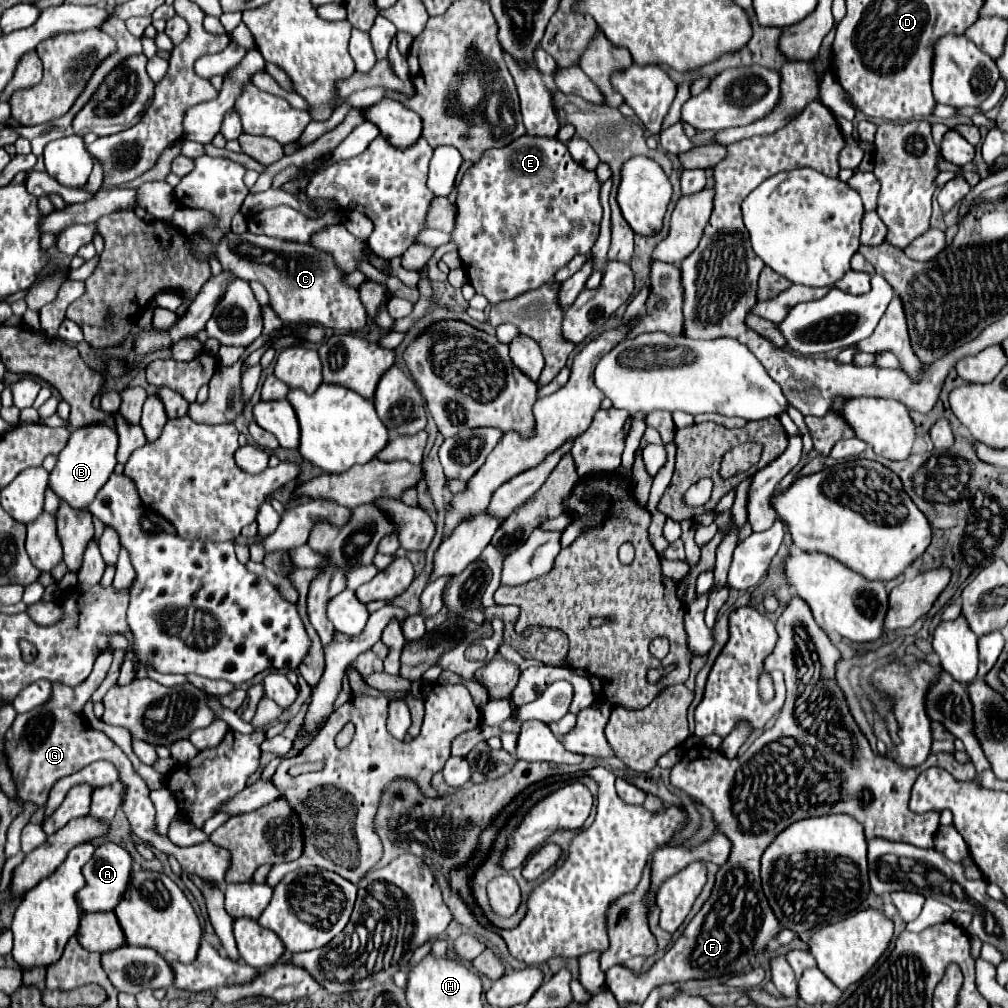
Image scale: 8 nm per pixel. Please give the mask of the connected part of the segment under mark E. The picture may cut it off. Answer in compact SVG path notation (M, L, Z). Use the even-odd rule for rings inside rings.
M521 135L519 139L511 141L505 147L493 147L481 153L481 159L477 163L473 163L467 173L463 175L459 187L457 187L457 199L455 199L455 207L457 207L457 217L455 217L455 229L451 233L451 243L457 245L457 253L459 259L463 261L463 267L467 271L469 283L475 287L477 293L485 295L489 299L491 305L505 301L505 299L513 299L525 291L537 289L543 283L551 283L553 275L565 267L575 255L587 255L591 251L591 247L595 245L597 237L599 237L599 223L601 223L601 203L599 203L599 191L601 191L601 183L597 179L595 171L589 171L583 167L583 163L575 161L569 155L569 149L563 141L559 141L557 137L539 137L539 135Z

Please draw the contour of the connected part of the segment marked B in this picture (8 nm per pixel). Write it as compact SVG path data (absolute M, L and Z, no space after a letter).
M93 423L75 429L67 441L67 447L59 453L55 469L51 471L51 489L57 493L59 499L69 503L71 507L87 509L87 505L93 501L93 495L103 487L103 483L109 479L117 465L117 447L119 435L113 427L105 423Z

